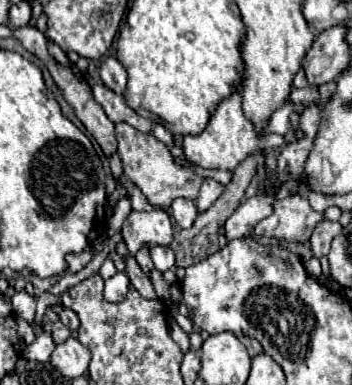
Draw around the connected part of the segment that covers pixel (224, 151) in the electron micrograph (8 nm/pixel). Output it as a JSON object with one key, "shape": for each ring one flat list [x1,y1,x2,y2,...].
{"shape":[[233,93,231,97,223,99,217,107,217,111,213,113,209,125,205,127,205,131,201,135,187,135,183,141,183,153,185,157,195,163,201,165,202,168,236,168,247,155,251,155,253,151,259,148,267,152,280,148,286,144,284,136,279,134,270,134,263,138,258,138,253,131,253,125,245,119,243,111,241,111,241,103,239,103,241,95]]}

